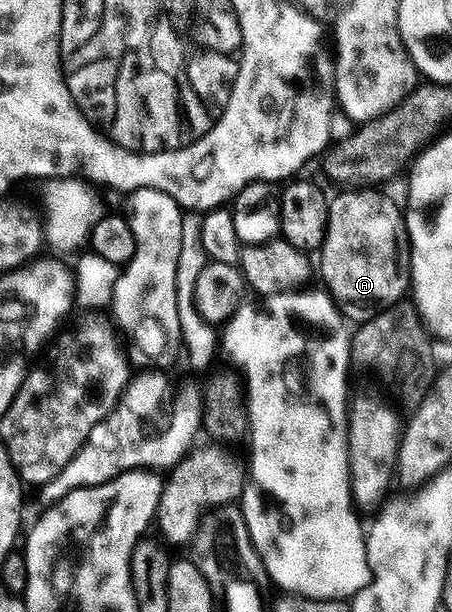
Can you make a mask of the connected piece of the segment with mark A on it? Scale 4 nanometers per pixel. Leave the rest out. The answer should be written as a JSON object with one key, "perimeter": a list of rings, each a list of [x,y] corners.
{"perimeter":[[[345,189],[342,195],[329,199],[327,229],[319,248],[321,279],[334,303],[346,320],[360,325],[381,311],[406,298],[411,287],[409,278],[409,234],[405,232],[402,208],[393,199],[380,195],[377,189]]]}

